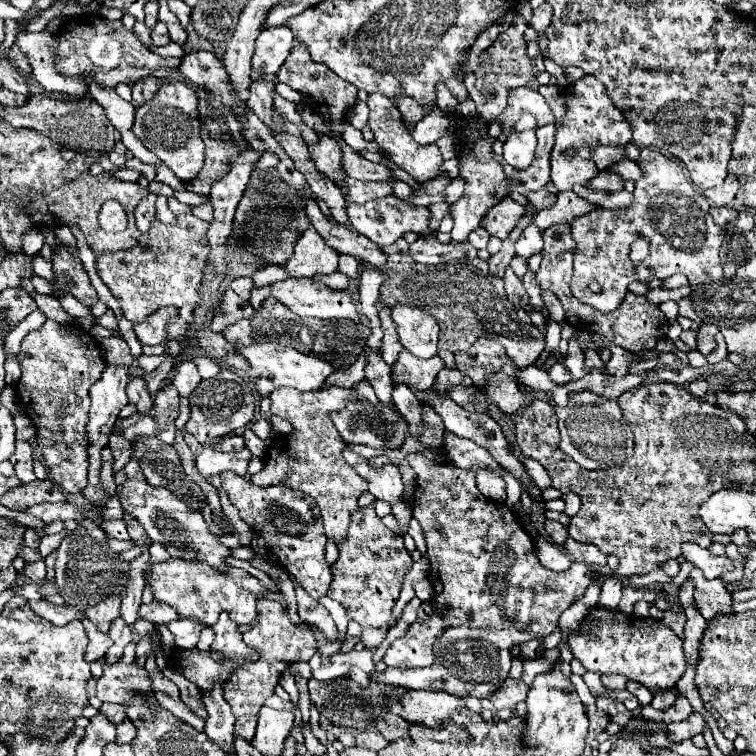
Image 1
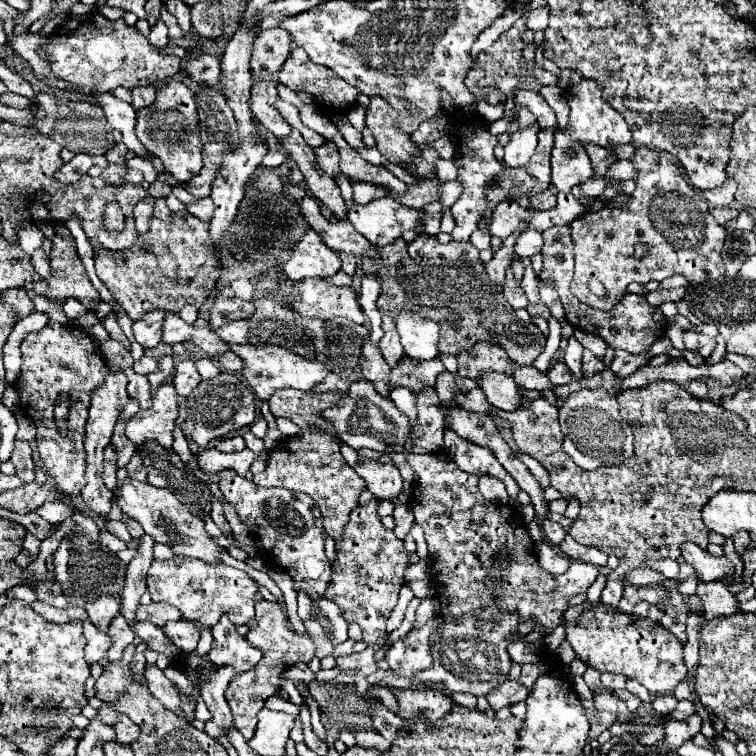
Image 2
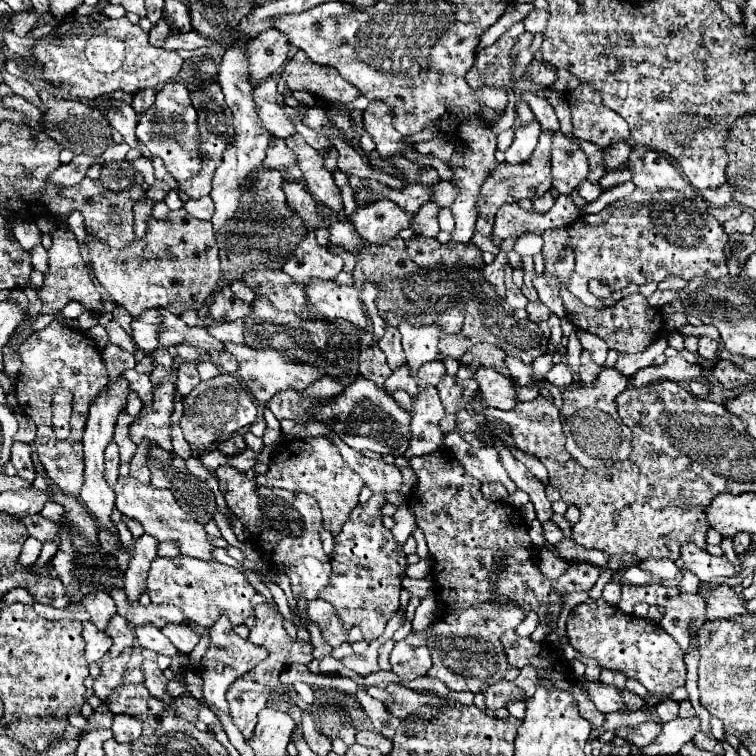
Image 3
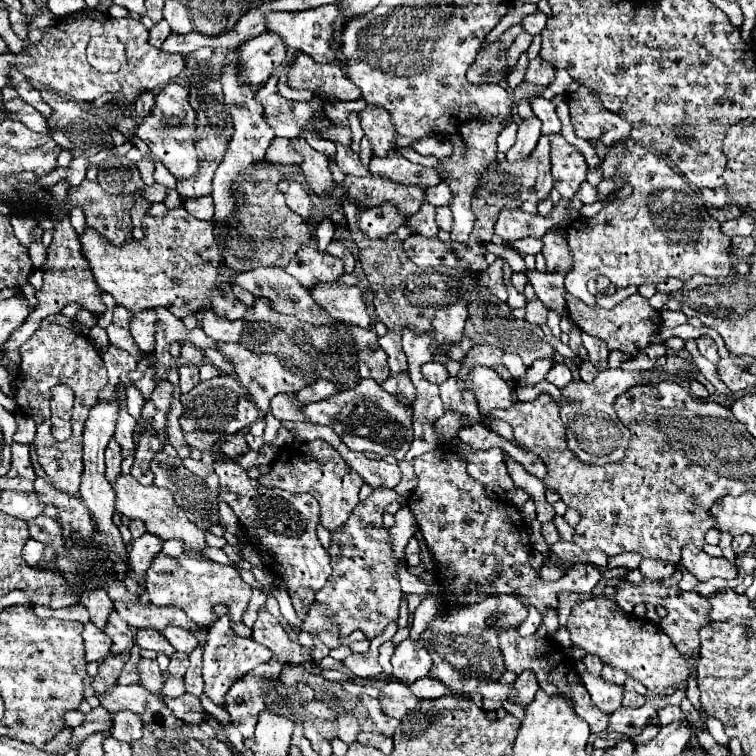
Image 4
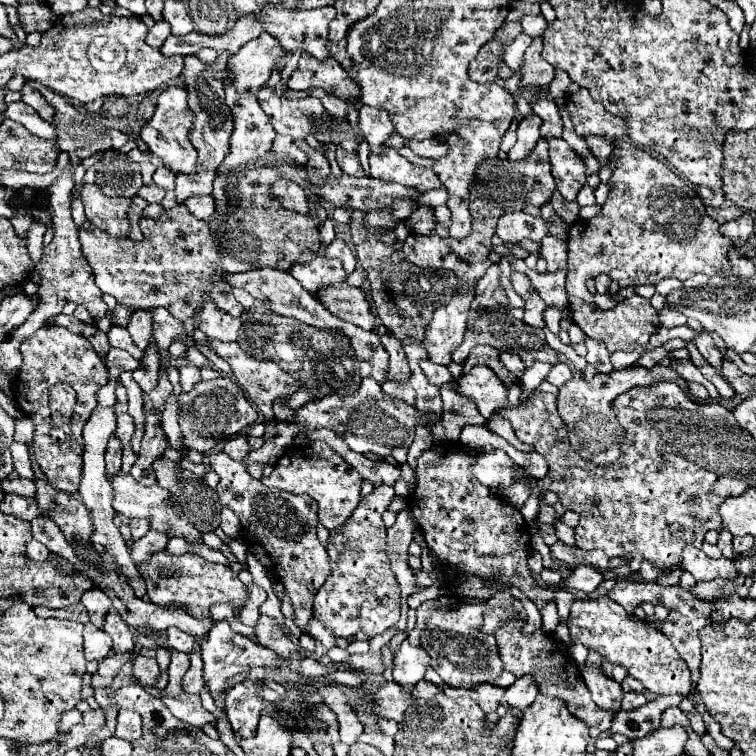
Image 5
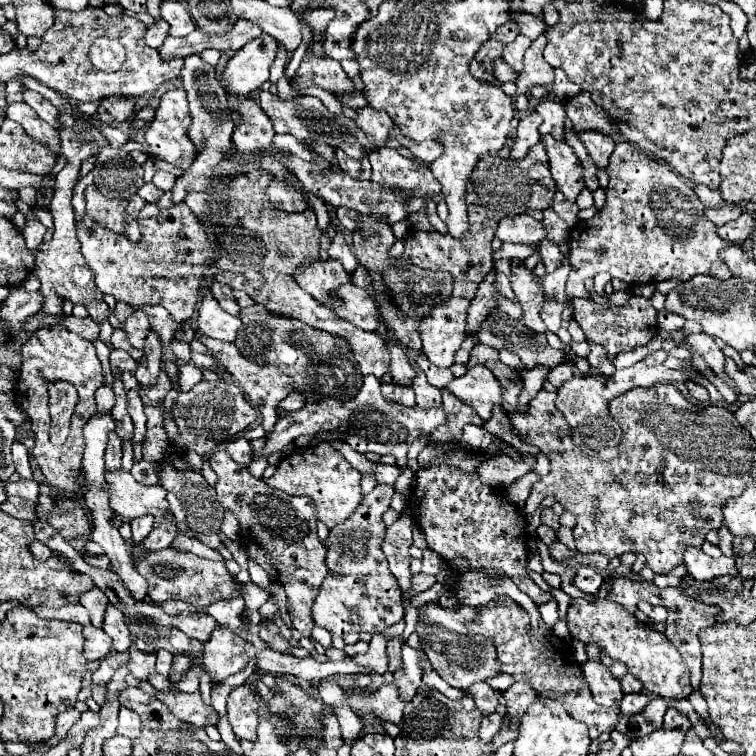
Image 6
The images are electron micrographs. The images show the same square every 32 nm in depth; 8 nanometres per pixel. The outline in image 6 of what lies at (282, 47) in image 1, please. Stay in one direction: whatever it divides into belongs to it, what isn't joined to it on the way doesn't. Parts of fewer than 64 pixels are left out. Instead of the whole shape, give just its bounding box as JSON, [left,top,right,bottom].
[220,34,278,98]

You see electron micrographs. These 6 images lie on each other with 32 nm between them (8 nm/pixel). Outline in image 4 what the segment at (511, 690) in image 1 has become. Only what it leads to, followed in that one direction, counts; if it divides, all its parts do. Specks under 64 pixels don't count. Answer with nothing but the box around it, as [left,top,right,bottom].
[478,682,510,712]

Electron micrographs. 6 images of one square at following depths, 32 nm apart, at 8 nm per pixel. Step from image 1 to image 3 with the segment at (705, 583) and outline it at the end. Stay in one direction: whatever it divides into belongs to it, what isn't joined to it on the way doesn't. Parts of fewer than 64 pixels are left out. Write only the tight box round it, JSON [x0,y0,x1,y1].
[700,586,752,620]

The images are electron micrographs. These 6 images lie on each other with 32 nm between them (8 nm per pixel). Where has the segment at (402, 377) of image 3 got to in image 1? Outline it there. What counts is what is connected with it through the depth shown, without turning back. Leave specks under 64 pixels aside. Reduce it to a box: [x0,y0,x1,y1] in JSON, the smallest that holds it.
[392,350,444,390]

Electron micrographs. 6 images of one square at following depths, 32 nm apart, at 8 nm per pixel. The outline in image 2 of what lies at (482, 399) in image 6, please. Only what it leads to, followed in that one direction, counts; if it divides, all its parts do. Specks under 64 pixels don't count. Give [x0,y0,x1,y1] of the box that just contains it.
[480,372,522,412]

